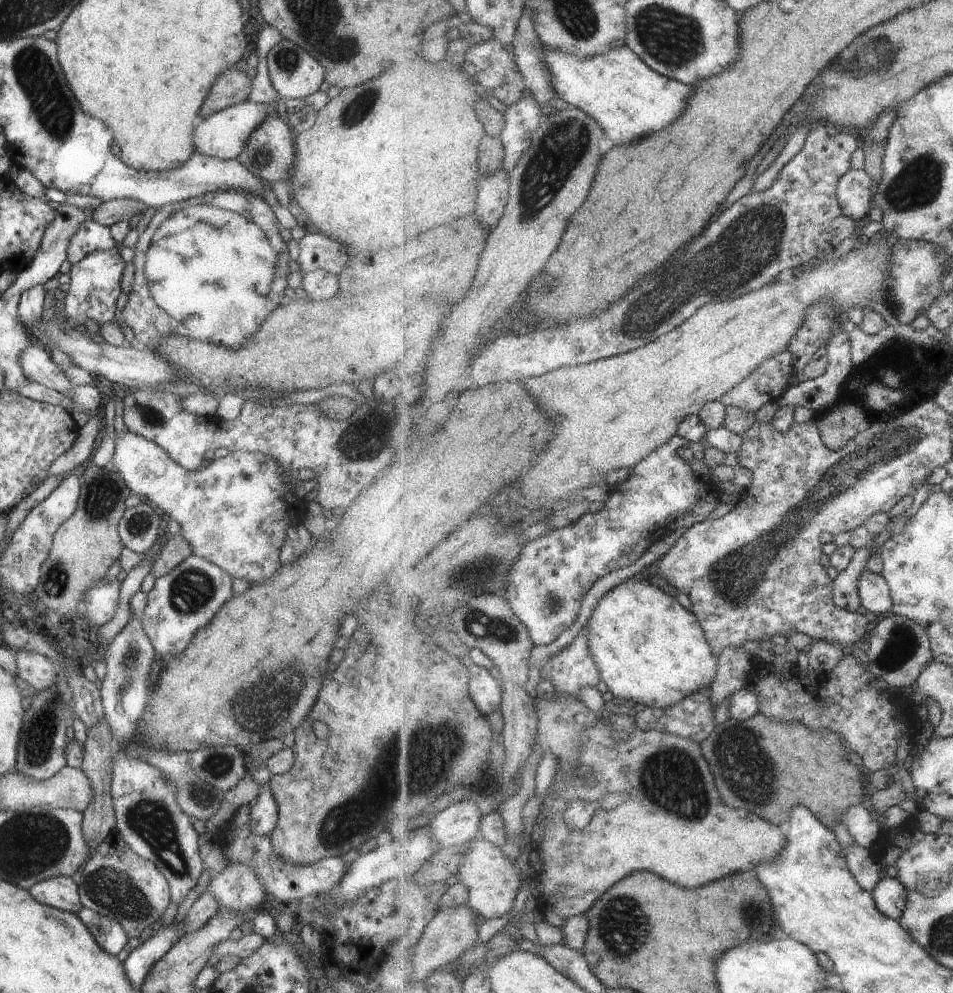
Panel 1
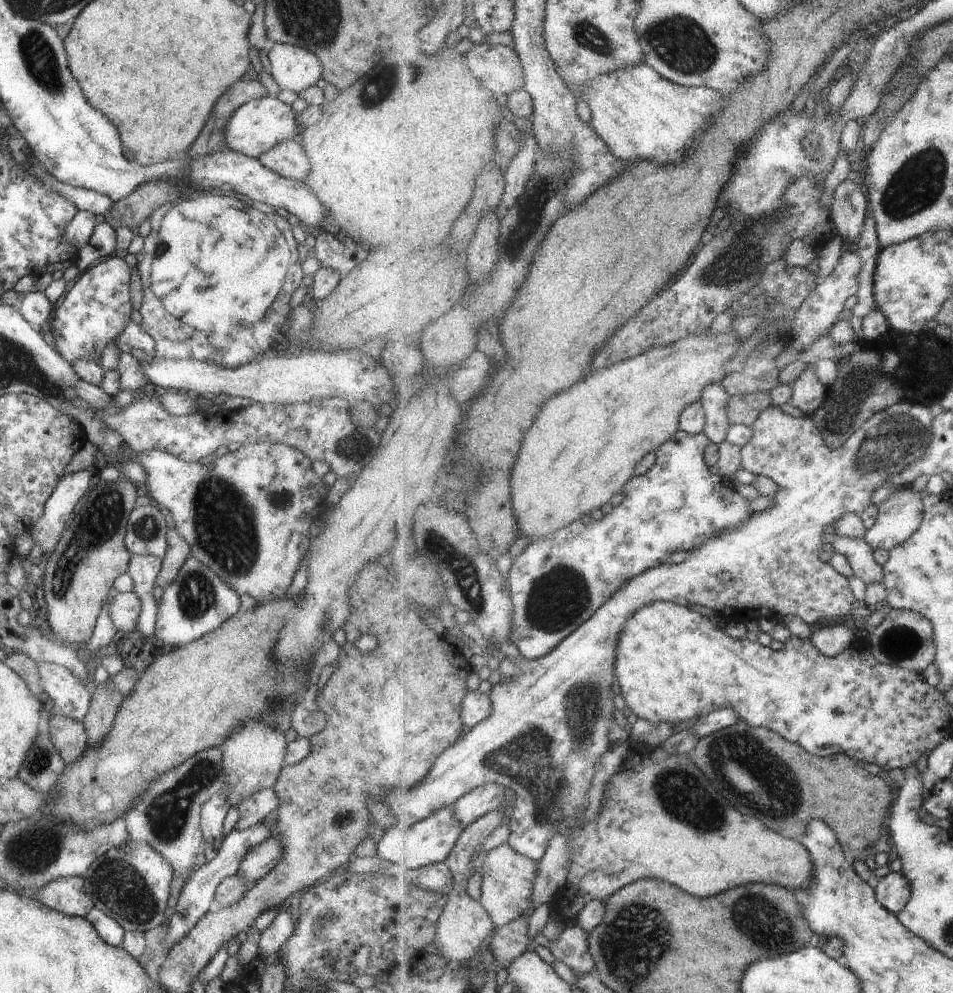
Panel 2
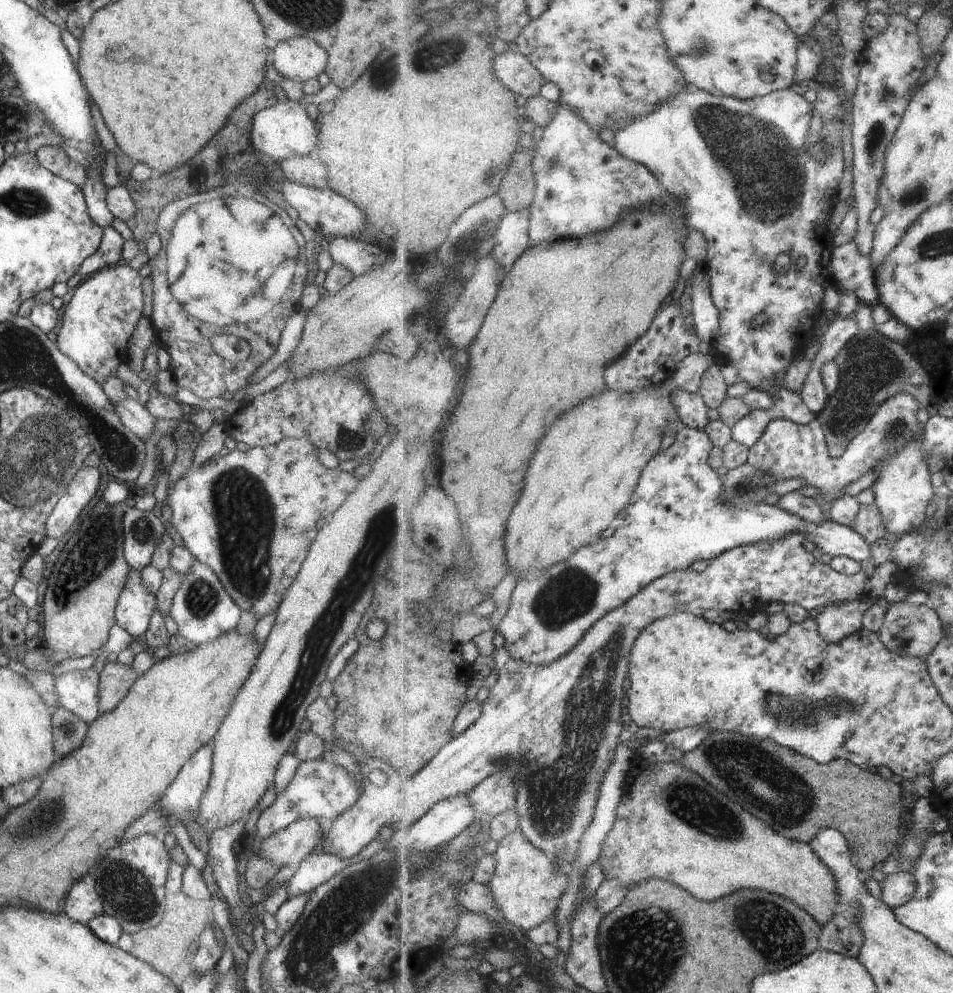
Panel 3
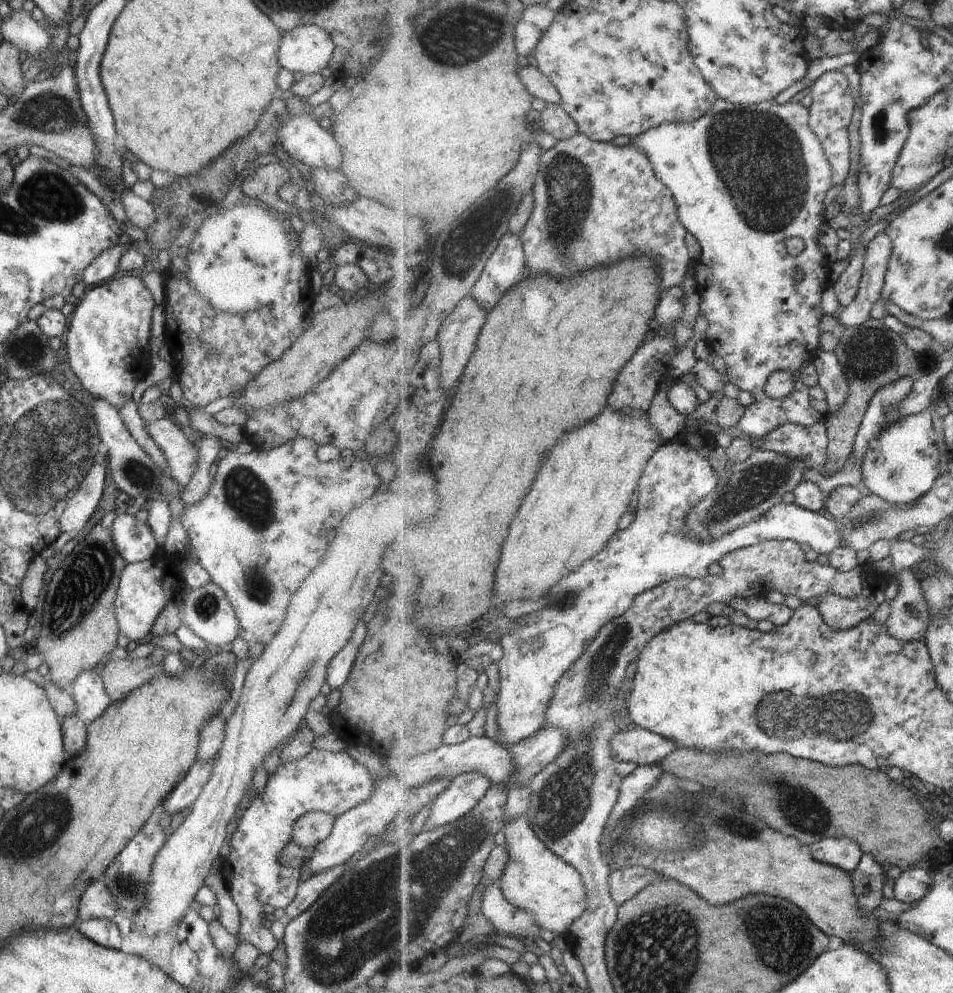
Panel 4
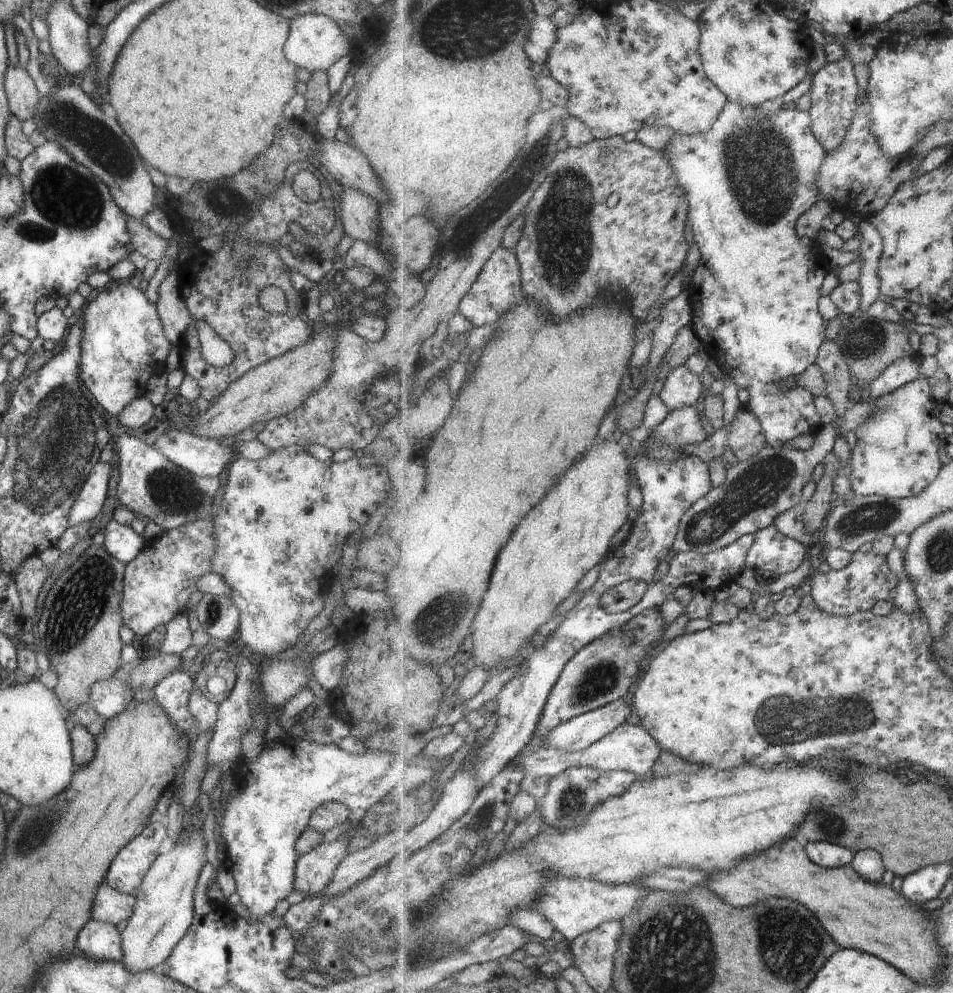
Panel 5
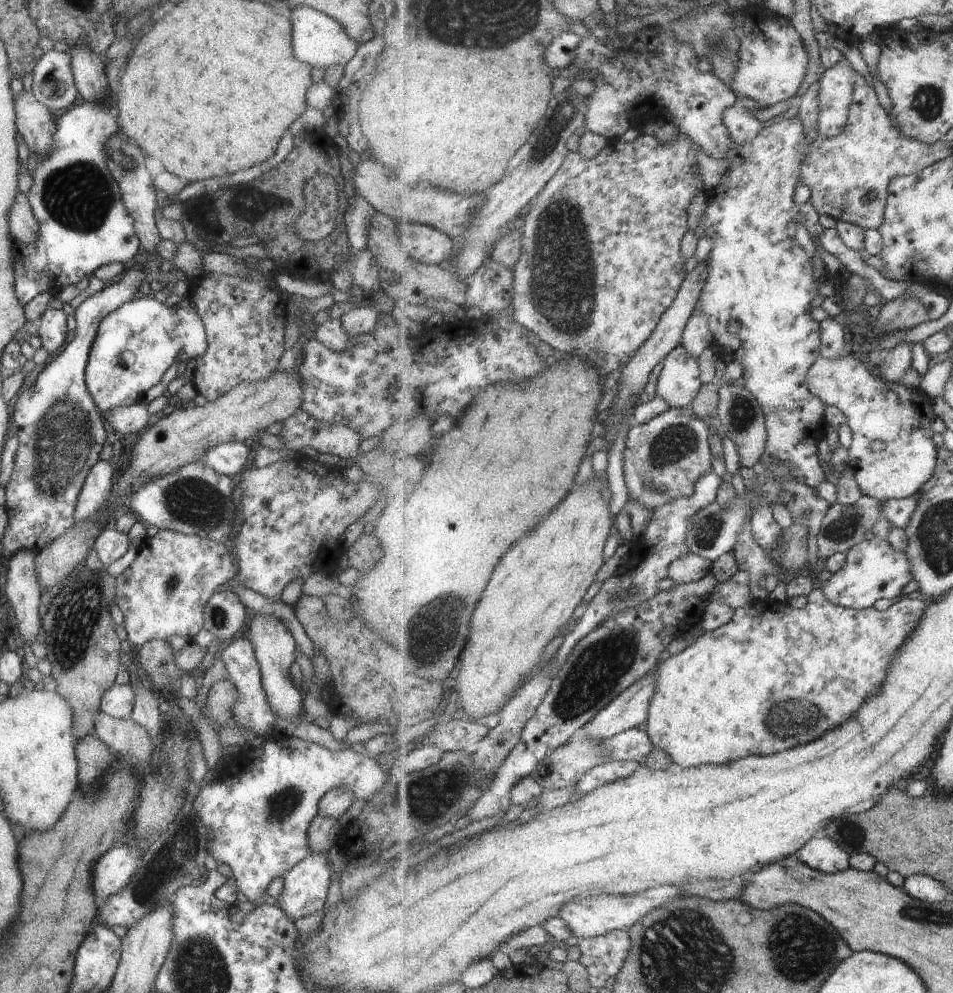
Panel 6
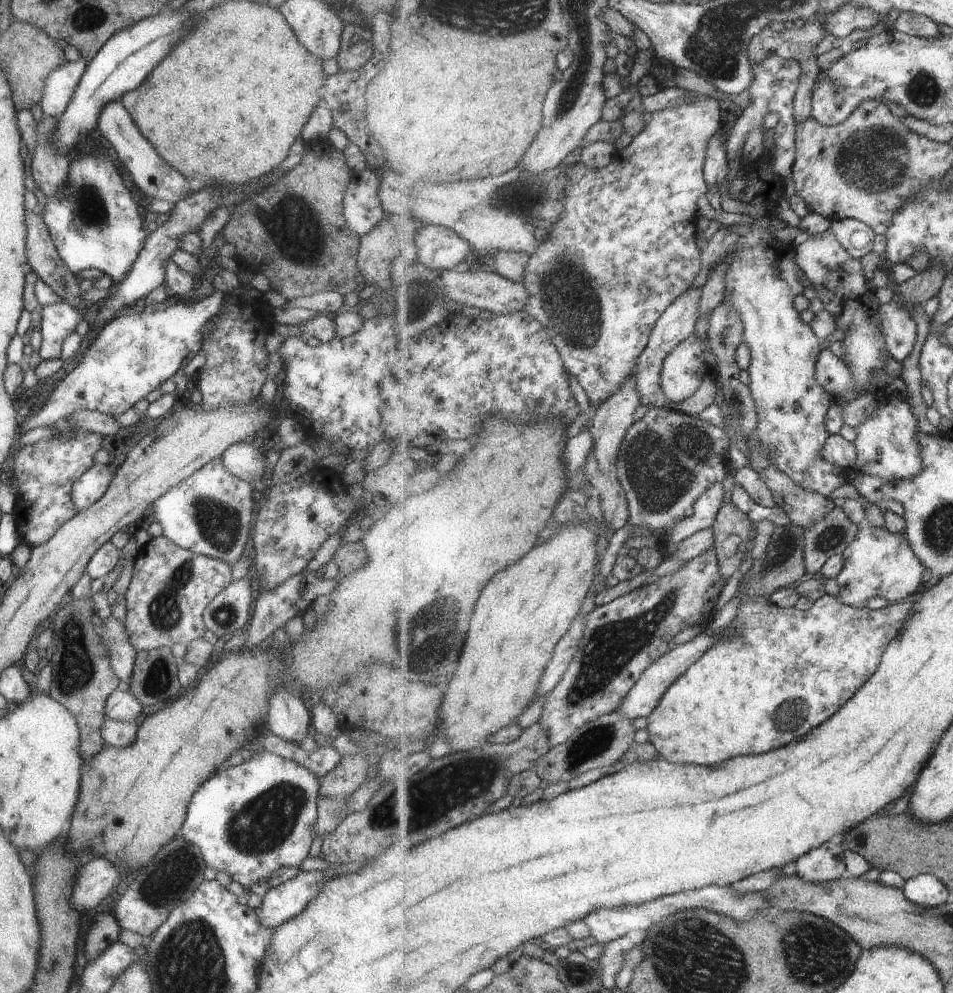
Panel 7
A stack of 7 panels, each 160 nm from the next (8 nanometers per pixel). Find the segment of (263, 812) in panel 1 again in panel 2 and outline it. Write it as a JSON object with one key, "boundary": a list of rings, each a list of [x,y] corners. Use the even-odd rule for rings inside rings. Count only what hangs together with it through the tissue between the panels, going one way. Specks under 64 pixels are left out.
{"boundary":[[[263,818],[263,820],[245,830],[238,831],[233,829],[222,838],[222,843],[219,850],[215,853],[215,857],[198,866],[184,882],[174,906],[175,912],[172,913],[167,921],[168,933],[164,938],[165,944],[175,944],[189,932],[189,929],[207,912],[207,907],[213,900],[214,890],[219,882],[230,874],[235,873],[238,869],[238,864],[244,859],[247,851],[271,835],[272,831],[273,829],[264,823]]]}

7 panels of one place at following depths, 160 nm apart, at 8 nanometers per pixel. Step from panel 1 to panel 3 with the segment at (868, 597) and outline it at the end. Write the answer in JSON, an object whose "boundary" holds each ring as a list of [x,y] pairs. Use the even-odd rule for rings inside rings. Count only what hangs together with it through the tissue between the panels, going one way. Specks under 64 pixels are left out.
{"boundary":[[[683,427],[676,433],[675,444],[665,452],[658,453],[645,466],[637,490],[631,498],[631,504],[623,524],[617,527],[610,538],[599,538],[581,546],[567,562],[559,562],[549,570],[537,572],[533,578],[521,578],[516,582],[510,608],[497,626],[497,633],[504,638],[504,648],[515,658],[527,663],[553,663],[575,649],[585,634],[611,610],[616,610],[636,596],[641,589],[656,582],[659,578],[676,571],[688,571],[693,562],[713,560],[731,548],[756,544],[763,540],[781,540],[791,532],[801,532],[807,541],[813,542],[822,553],[831,557],[847,556],[855,562],[867,562],[872,559],[872,546],[853,530],[833,522],[826,517],[824,522],[811,524],[799,516],[789,514],[779,506],[757,504],[751,508],[735,508],[733,504],[723,502],[723,475],[707,464],[709,452],[713,450],[712,439],[704,430]]]}

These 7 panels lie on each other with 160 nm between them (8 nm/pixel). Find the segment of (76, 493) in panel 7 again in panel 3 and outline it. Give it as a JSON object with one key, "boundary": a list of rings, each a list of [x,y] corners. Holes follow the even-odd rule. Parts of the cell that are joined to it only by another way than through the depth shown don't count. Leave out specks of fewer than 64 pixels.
{"boundary":[[[82,467],[73,474],[65,492],[55,502],[44,523],[45,537],[59,539],[69,528],[79,512],[91,500],[99,486],[99,468]]]}

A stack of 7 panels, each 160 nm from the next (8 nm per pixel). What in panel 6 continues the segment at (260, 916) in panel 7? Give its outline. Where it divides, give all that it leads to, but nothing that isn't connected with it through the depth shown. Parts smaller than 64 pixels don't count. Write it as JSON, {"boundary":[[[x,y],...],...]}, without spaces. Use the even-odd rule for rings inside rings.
{"boundary":[[[325,852],[309,853],[303,860],[300,860],[296,865],[293,865],[284,874],[284,883],[281,894],[274,898],[276,904],[290,921],[295,921],[297,918],[313,914],[316,910],[323,908],[325,902],[325,894],[327,894],[327,886],[329,884],[329,864],[325,858]]]}

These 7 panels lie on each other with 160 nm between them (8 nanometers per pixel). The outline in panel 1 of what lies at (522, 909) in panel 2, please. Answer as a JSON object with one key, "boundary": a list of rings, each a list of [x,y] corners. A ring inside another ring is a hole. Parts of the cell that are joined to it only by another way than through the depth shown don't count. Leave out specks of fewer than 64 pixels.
{"boundary":[[[484,838],[471,842],[472,847],[464,853],[466,860],[458,870],[458,880],[469,890],[469,905],[480,918],[503,918],[513,906],[521,888],[521,870],[505,853],[502,847],[494,846]]]}

